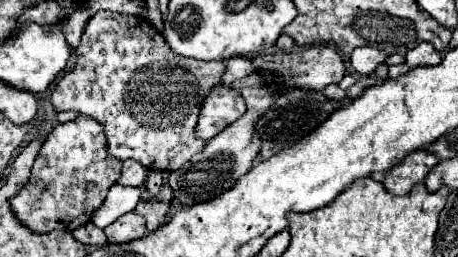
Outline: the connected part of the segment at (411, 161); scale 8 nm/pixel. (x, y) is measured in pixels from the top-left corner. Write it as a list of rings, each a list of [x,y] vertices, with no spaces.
[[[417,150],[417,154],[405,158],[401,166],[395,166],[391,172],[387,172],[383,184],[391,194],[403,196],[413,188],[413,184],[421,182],[437,162],[439,158],[435,154],[429,154],[427,150]]]

